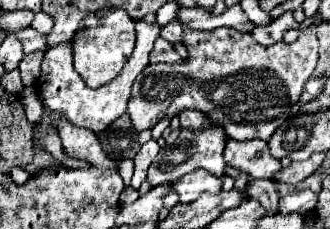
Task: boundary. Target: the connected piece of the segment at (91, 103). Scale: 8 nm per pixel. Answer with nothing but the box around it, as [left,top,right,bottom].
[34,21,160,147]

